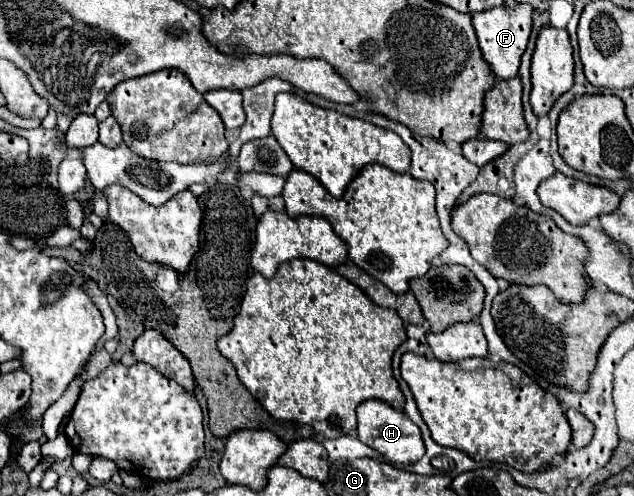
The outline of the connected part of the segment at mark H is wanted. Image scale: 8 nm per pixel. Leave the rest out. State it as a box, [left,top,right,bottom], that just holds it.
[356,400,424,464]

